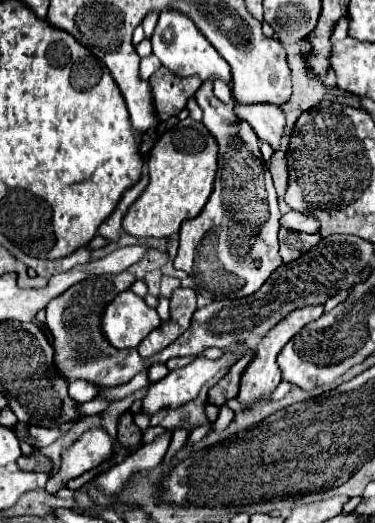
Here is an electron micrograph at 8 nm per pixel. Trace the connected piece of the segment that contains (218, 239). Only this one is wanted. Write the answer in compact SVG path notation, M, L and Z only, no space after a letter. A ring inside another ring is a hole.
M214 80L204 81L194 95L199 107L204 109L202 123L218 143L218 171L214 191L202 213L182 223L178 233L180 249L174 259L174 267L186 271L204 297L236 299L258 291L272 275L272 271L282 265L278 255L280 211L272 177L262 159L254 129L216 99L213 94ZM242 231L244 257L234 247L234 241L242 239Z

